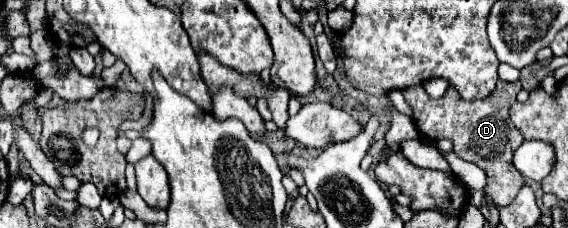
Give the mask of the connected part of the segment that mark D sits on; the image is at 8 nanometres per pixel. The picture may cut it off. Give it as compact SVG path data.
M498 80L496 90L490 96L486 96L486 100L476 100L476 102L460 100L460 96L456 96L456 92L452 92L452 88L448 88L446 94L438 100L428 98L422 86L406 88L402 94L404 94L404 100L408 102L408 106L412 108L412 120L416 124L416 128L420 130L420 134L428 136L430 140L432 138L452 140L454 152L462 160L474 162L486 170L488 186L484 188L484 192L490 194L498 206L508 206L508 204L512 204L512 200L524 186L524 178L514 168L514 162L512 162L514 150L524 142L524 138L508 114L510 106L516 102L516 96L520 90L522 90L520 82L508 84L508 82Z

